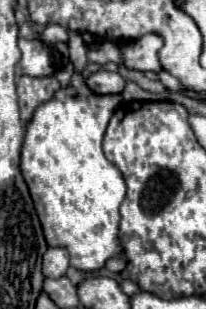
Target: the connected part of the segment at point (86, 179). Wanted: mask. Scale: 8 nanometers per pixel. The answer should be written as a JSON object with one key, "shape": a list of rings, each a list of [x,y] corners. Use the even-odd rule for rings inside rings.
{"shape":[[[66,28],[66,32],[69,59],[75,68],[72,84],[60,88],[50,102],[36,108],[26,126],[20,170],[28,184],[48,246],[66,248],[70,252],[70,266],[82,272],[96,272],[104,268],[110,258],[122,254],[118,224],[126,182],[122,172],[110,164],[102,152],[104,132],[116,106],[122,102],[122,96],[84,92],[82,70],[88,63],[87,49],[81,33],[70,28]]]}

